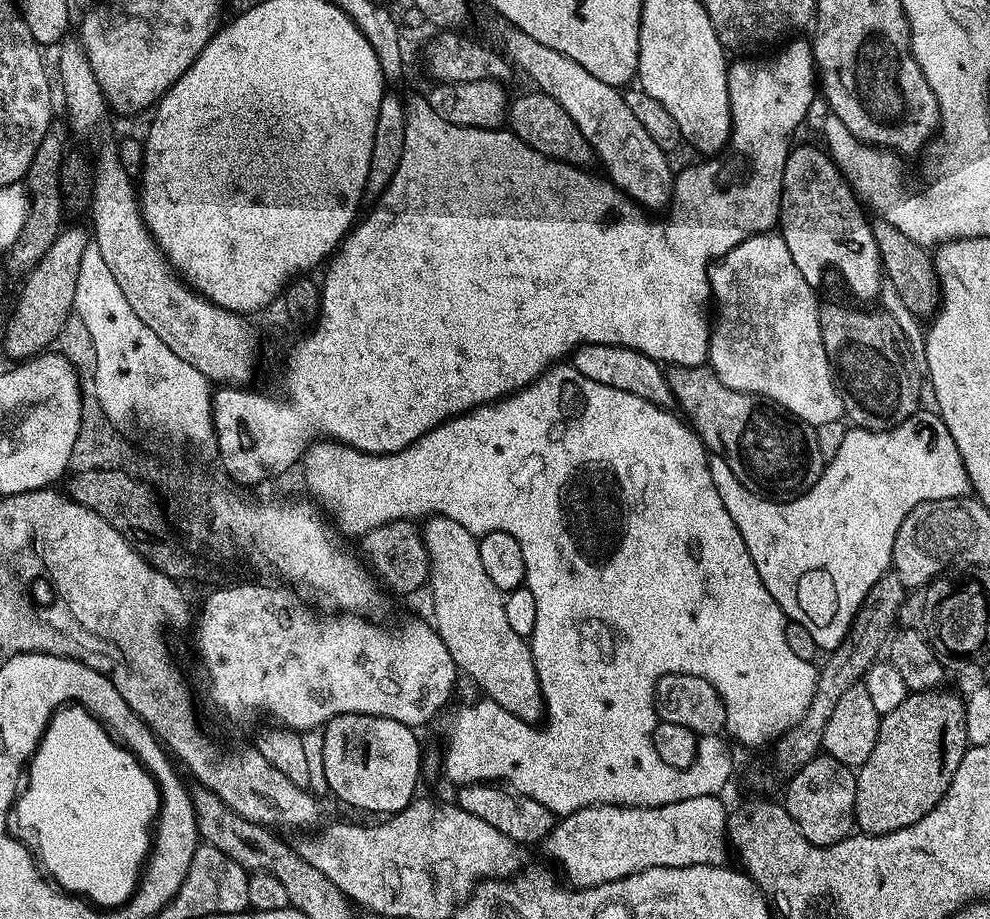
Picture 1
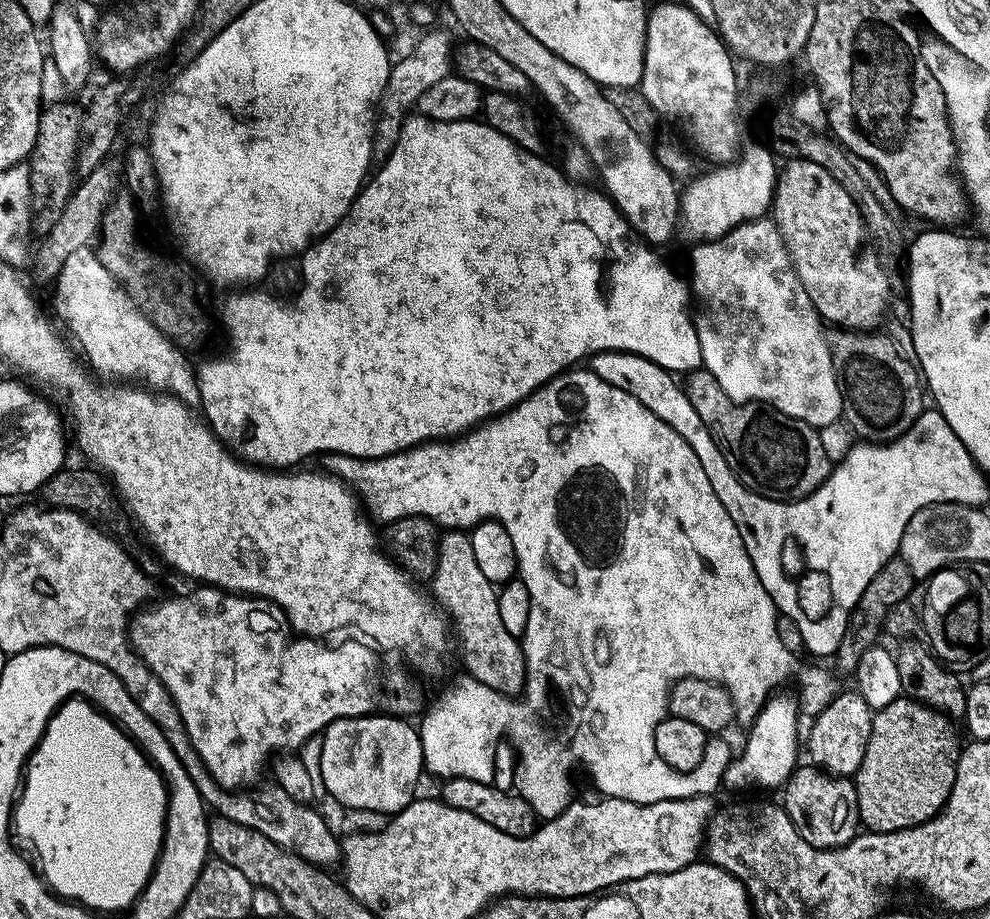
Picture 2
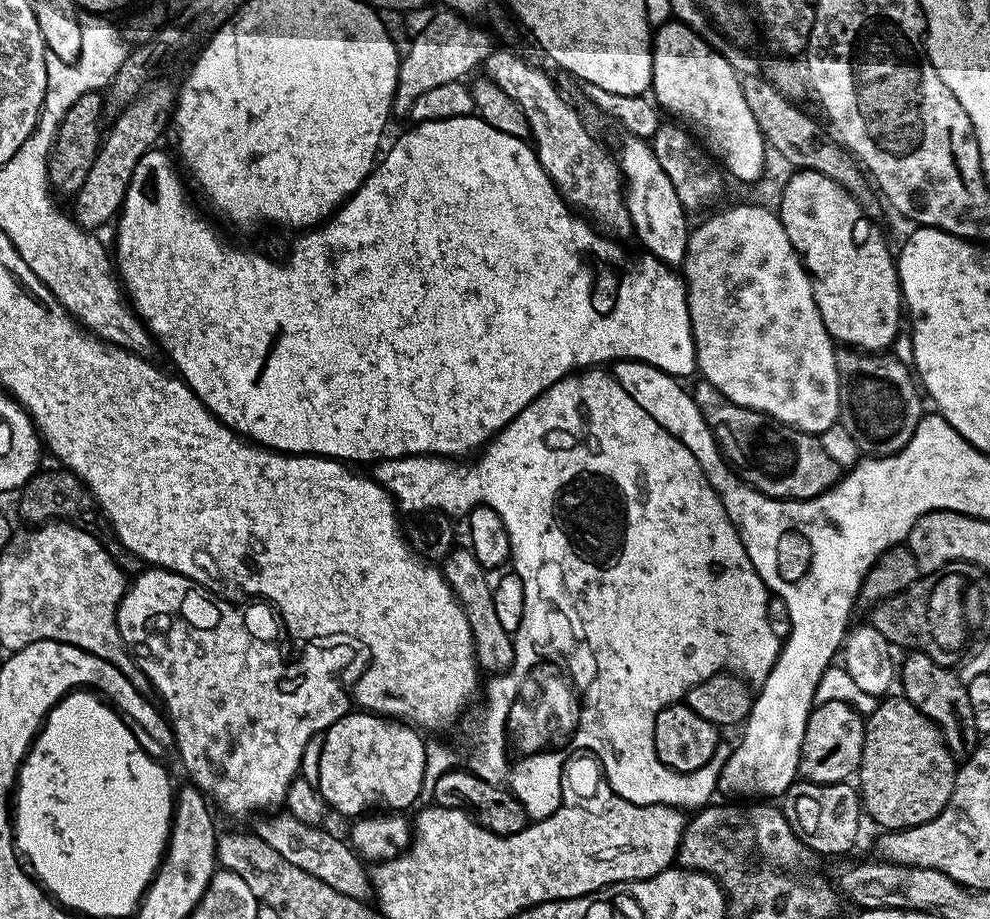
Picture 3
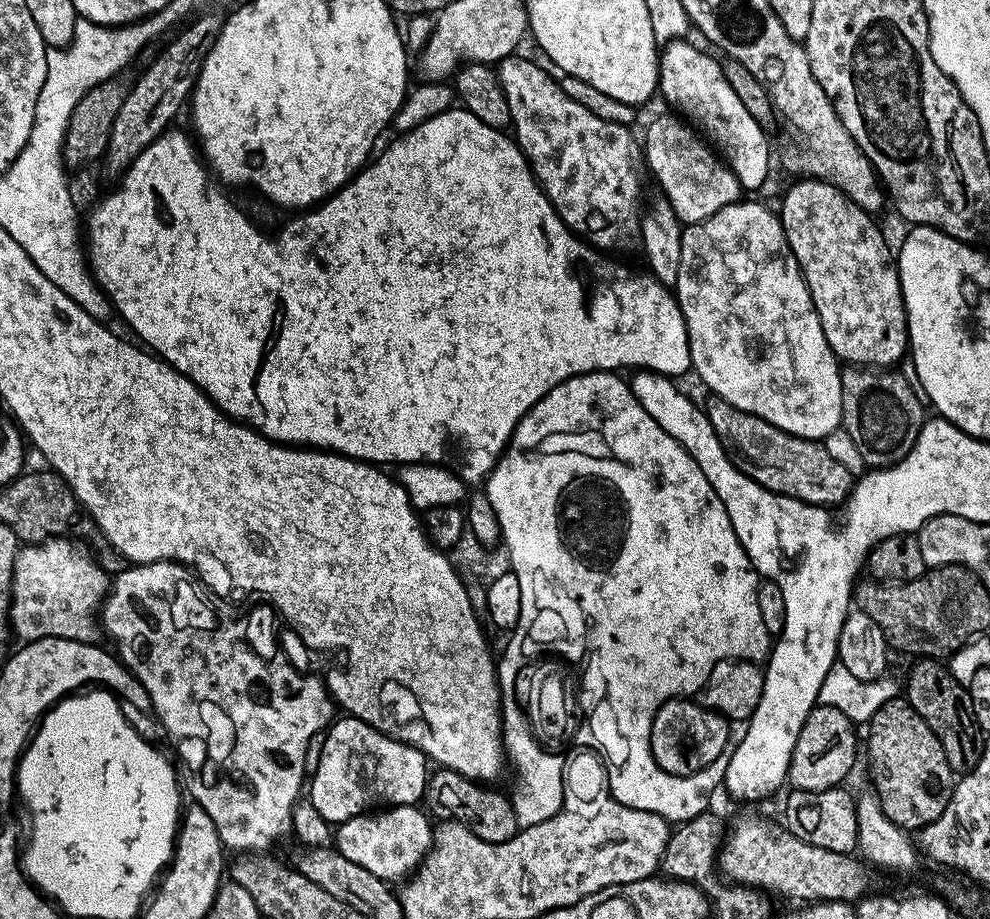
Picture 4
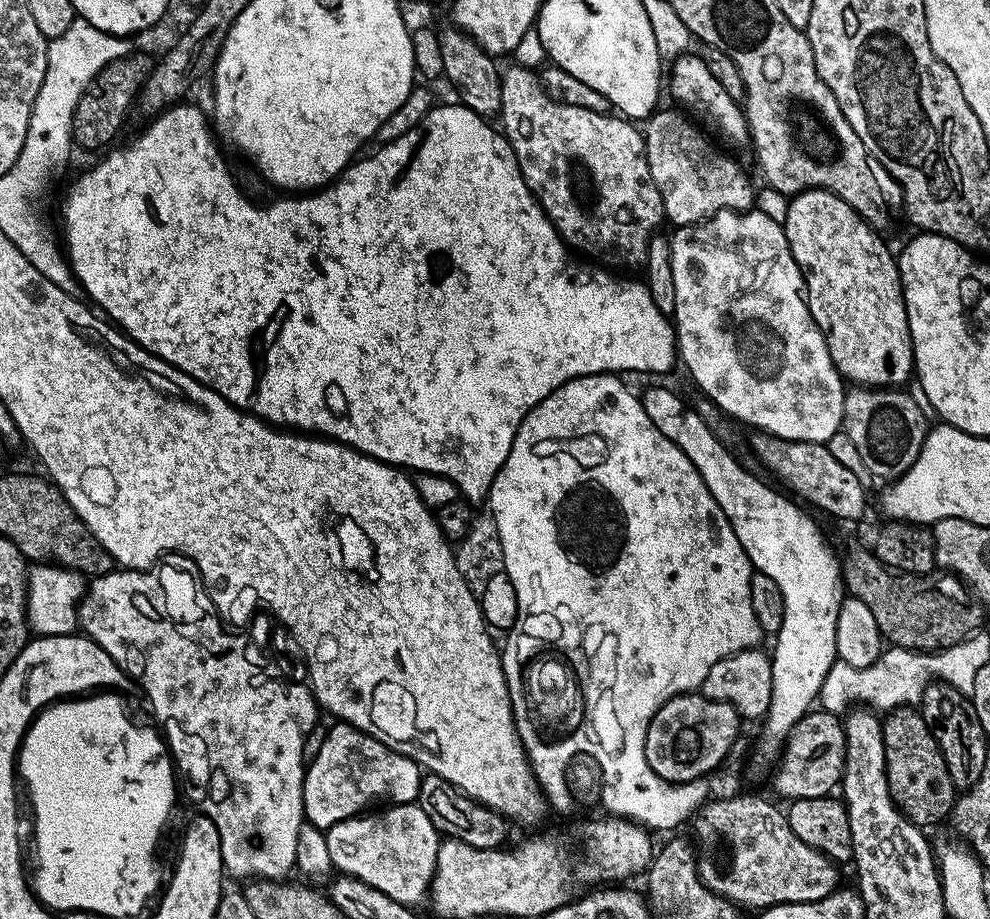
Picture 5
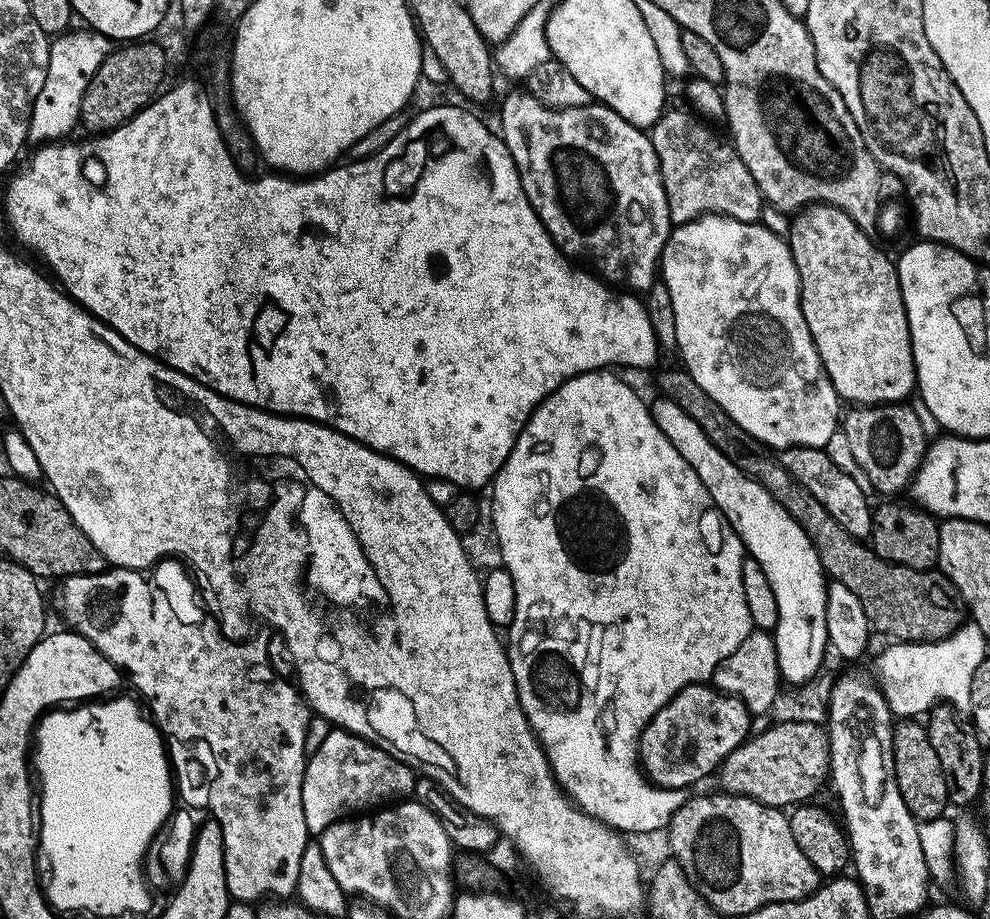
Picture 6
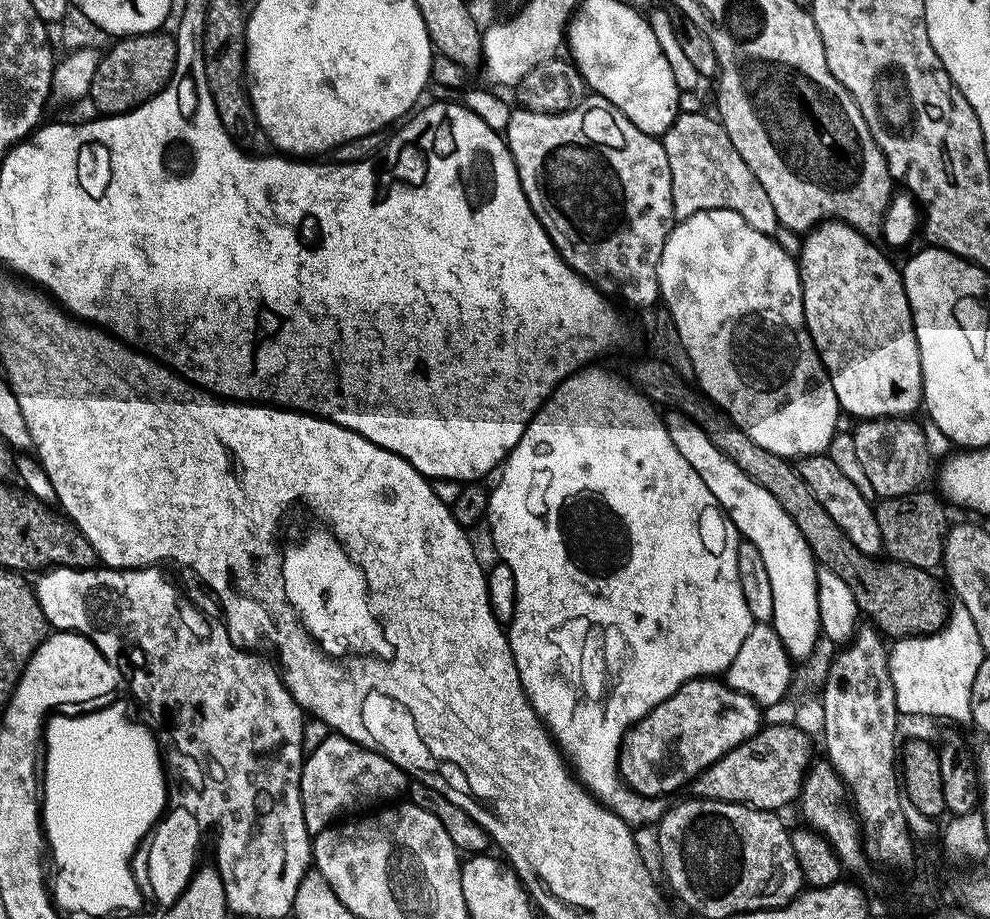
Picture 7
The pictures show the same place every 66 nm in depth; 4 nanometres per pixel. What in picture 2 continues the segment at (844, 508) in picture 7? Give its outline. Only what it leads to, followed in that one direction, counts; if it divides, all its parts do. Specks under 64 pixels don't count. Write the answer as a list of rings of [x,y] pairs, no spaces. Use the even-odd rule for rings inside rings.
[[[703,370],[687,373],[686,391],[690,398],[690,406],[698,410],[698,418],[702,418],[706,430],[710,430],[726,462],[730,462],[730,470],[734,470],[736,477],[756,493],[772,499],[801,500],[818,486],[822,486],[824,479],[832,472],[834,462],[826,458],[822,450],[822,438],[812,425],[798,418],[790,418],[777,408],[771,408],[769,404],[737,404],[726,394],[726,390],[722,390],[722,386],[718,386],[714,374]]]

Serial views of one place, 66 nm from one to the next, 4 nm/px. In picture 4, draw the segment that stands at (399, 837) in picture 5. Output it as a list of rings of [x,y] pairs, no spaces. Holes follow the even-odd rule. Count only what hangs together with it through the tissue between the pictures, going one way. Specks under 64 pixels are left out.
[[[398,804],[350,818],[335,829],[334,847],[341,856],[350,858],[350,862],[358,862],[362,870],[370,870],[370,874],[380,880],[403,881],[420,867],[432,847],[434,828],[431,823],[428,825],[429,817],[420,810],[410,804]]]

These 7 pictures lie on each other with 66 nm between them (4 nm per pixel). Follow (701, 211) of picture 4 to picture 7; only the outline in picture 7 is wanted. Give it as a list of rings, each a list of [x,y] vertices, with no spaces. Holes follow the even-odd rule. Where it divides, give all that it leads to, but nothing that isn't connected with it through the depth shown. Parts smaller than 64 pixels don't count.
[[[681,111],[664,132],[662,143],[666,162],[670,162],[672,214],[676,220],[685,220],[702,210],[734,210],[734,214],[742,214],[754,230],[762,230],[762,234],[770,237],[777,235],[780,223],[770,197],[762,190],[762,182],[754,178],[754,170],[742,162],[742,154],[734,150],[730,134],[726,134],[715,115]]]

